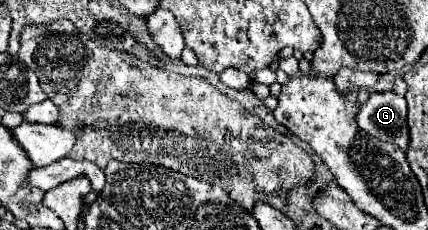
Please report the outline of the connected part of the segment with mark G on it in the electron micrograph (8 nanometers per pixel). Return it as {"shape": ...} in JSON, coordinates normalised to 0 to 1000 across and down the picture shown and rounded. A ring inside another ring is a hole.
{"shape":[[[874,400],[832,504],[836,548],[893,617],[925,626],[949,652],[953,539],[949,435],[921,400]]]}

